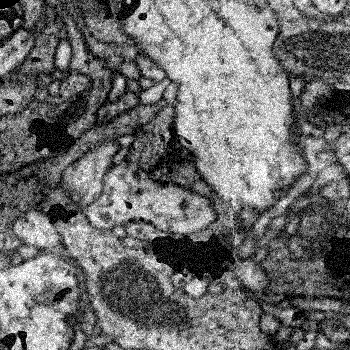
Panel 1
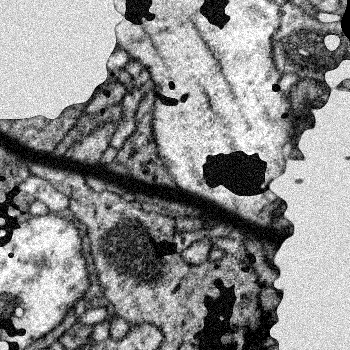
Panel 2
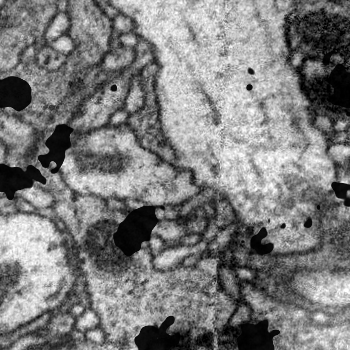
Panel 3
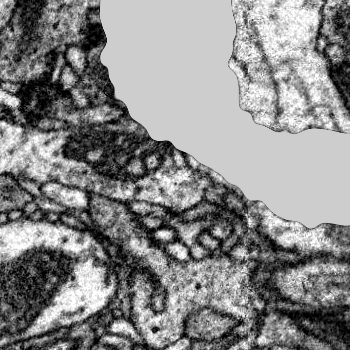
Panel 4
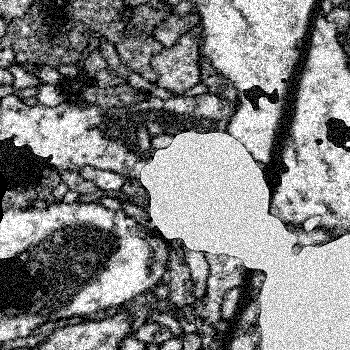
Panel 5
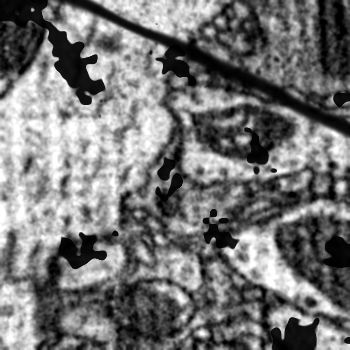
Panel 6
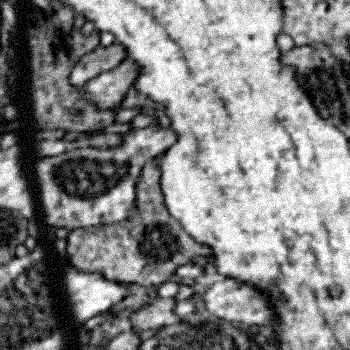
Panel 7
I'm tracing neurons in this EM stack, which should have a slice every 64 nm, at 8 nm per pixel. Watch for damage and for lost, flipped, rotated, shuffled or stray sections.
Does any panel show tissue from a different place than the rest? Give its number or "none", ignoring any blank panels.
none

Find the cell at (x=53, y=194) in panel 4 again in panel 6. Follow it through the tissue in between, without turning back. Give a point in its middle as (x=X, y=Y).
(x=298, y=183)

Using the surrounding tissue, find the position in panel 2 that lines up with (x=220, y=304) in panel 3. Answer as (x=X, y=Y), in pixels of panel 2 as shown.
(x=245, y=294)

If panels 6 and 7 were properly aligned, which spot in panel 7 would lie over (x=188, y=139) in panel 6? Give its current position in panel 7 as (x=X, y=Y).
(x=140, y=182)

